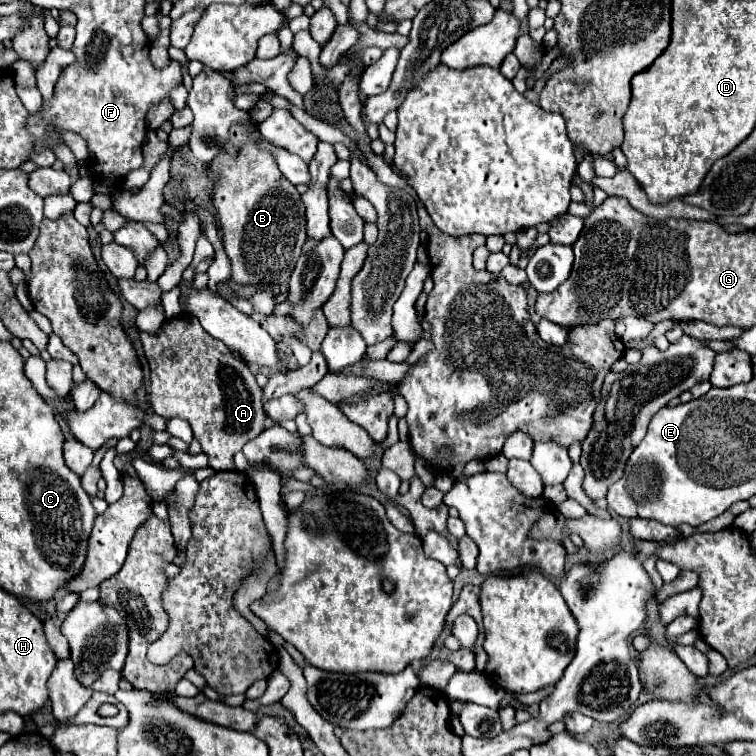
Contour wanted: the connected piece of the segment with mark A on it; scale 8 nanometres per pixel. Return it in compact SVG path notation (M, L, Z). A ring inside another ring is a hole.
M188 315L166 321L158 335L140 333L140 339L150 365L150 401L154 411L168 419L186 419L208 455L208 465L214 471L234 471L232 457L246 441L266 429L264 397L252 371Z

